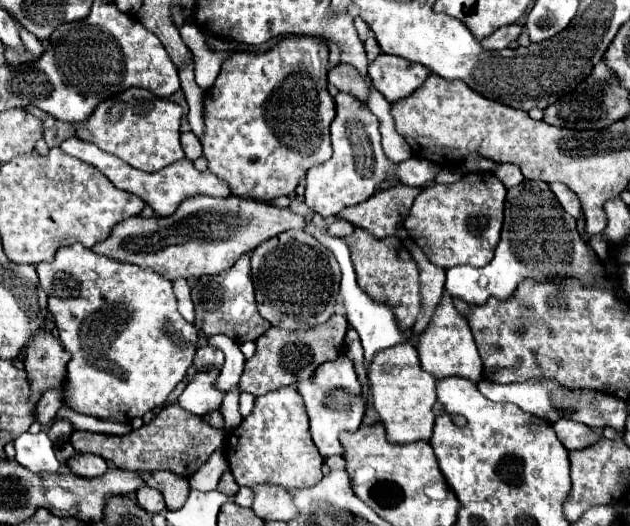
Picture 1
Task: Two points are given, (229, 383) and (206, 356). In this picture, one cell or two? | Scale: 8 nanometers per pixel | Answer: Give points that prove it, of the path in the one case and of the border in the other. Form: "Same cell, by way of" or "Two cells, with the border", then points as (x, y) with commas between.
Two cells, with the border (208, 344), (212, 345), (213, 347), (216, 347), (217, 349), (220, 349), (224, 353), (224, 365), (221, 370)

